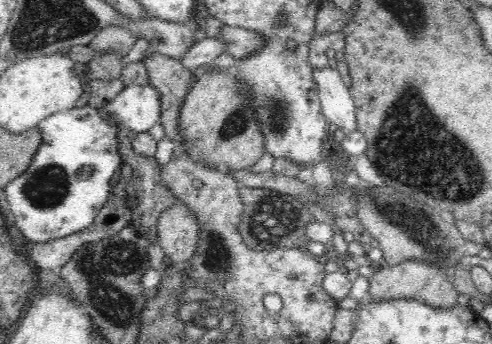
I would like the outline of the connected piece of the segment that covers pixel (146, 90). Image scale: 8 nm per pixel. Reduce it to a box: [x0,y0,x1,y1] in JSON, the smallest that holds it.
[103,84,161,133]

